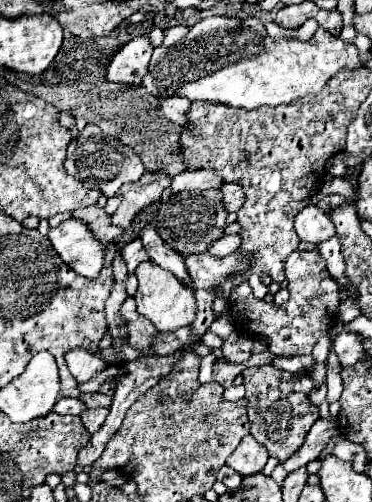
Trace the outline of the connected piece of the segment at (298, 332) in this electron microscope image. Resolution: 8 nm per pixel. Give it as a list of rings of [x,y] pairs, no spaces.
[[[292,252],[284,262],[284,272],[288,278],[290,298],[282,306],[274,306],[272,302],[258,300],[252,294],[252,288],[244,282],[230,292],[230,314],[234,318],[236,330],[248,332],[250,336],[266,338],[268,350],[276,356],[302,356],[312,354],[314,344],[330,336],[330,322],[338,320],[338,306],[342,298],[342,288],[330,276],[324,258],[316,252]]]

